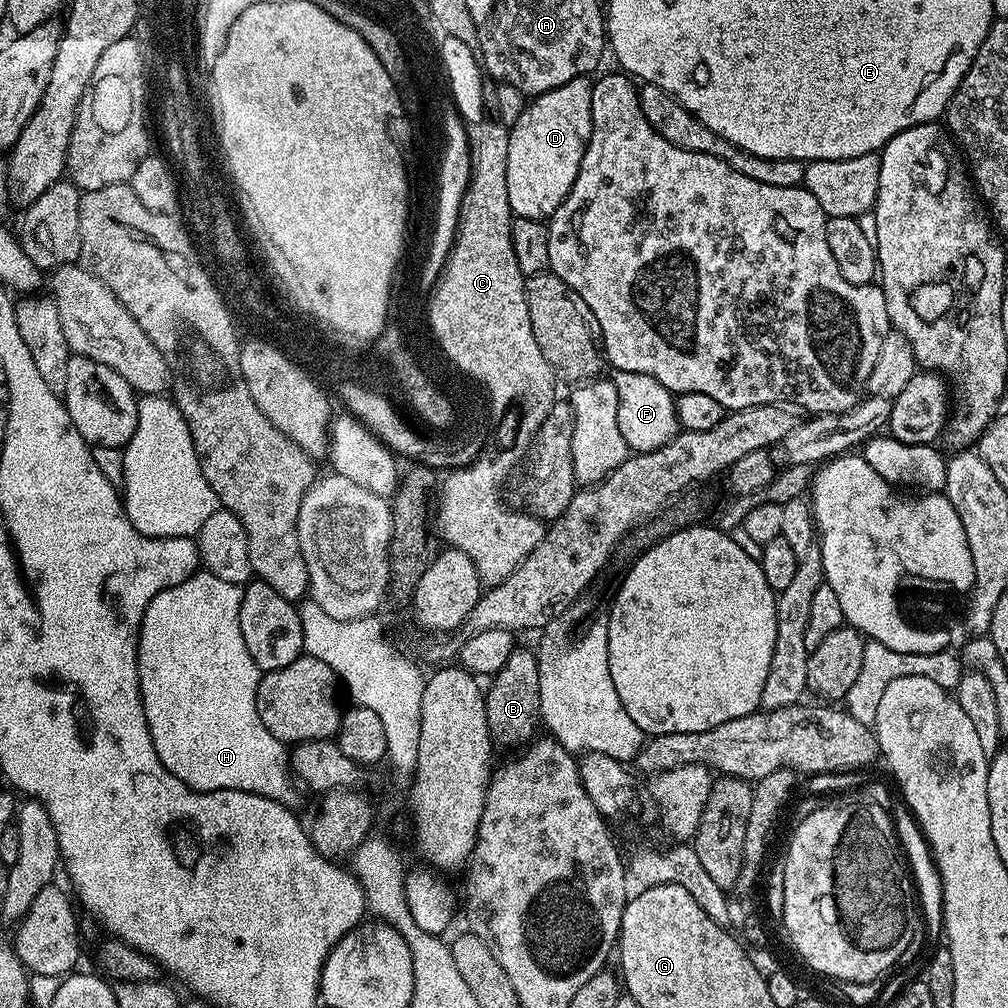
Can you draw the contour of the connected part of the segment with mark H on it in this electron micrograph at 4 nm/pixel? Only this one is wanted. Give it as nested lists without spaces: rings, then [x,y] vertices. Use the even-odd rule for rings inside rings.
[[[201,570],[196,575],[186,578],[186,582],[162,590],[148,603],[140,623],[140,645],[136,651],[138,674],[140,675],[140,697],[146,714],[146,726],[150,730],[150,738],[154,742],[154,750],[158,754],[162,766],[166,766],[166,770],[170,770],[170,774],[174,774],[174,778],[182,778],[182,782],[186,782],[186,786],[199,792],[242,790],[276,800],[280,804],[292,806],[295,805],[297,785],[294,783],[294,776],[290,771],[289,749],[284,741],[274,738],[274,734],[270,734],[270,730],[266,730],[262,718],[258,718],[256,695],[262,673],[254,662],[254,658],[250,658],[250,650],[246,650],[246,638],[242,638],[240,603],[243,597],[241,585],[234,582],[222,582],[222,578],[212,576],[206,570]]]

